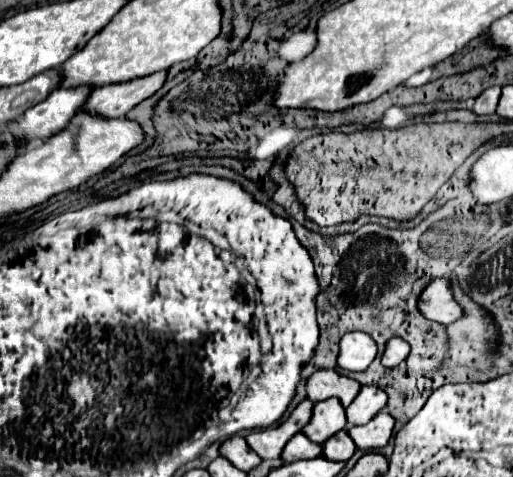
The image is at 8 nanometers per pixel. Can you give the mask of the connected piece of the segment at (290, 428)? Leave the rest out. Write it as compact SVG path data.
M303 400L293 414L279 426L271 426L259 432L253 432L247 436L247 444L263 458L263 460L277 460L281 458L281 452L285 448L285 444L303 430L303 426L307 426L307 422L313 416L313 402L311 400Z

